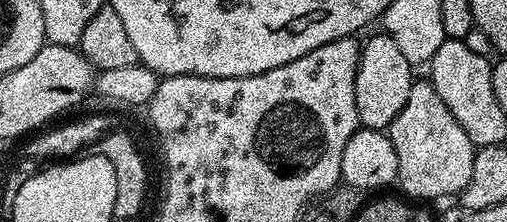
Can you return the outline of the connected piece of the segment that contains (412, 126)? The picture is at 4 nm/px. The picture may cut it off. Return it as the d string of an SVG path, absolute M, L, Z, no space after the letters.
M417 78L410 89L410 97L406 97L406 105L402 105L402 113L398 113L398 117L394 117L394 121L386 128L386 133L390 137L390 141L394 145L394 153L398 153L398 187L405 191L403 194L412 201L424 201L420 199L440 199L443 195L459 196L464 190L466 181L470 181L470 169L474 165L474 157L477 148L472 146L470 137L466 137L466 133L462 129L462 125L458 125L458 121L454 121L454 113L450 113L450 109L446 109L446 101L442 101L442 97L438 97L438 89L434 89L434 85L427 78Z

